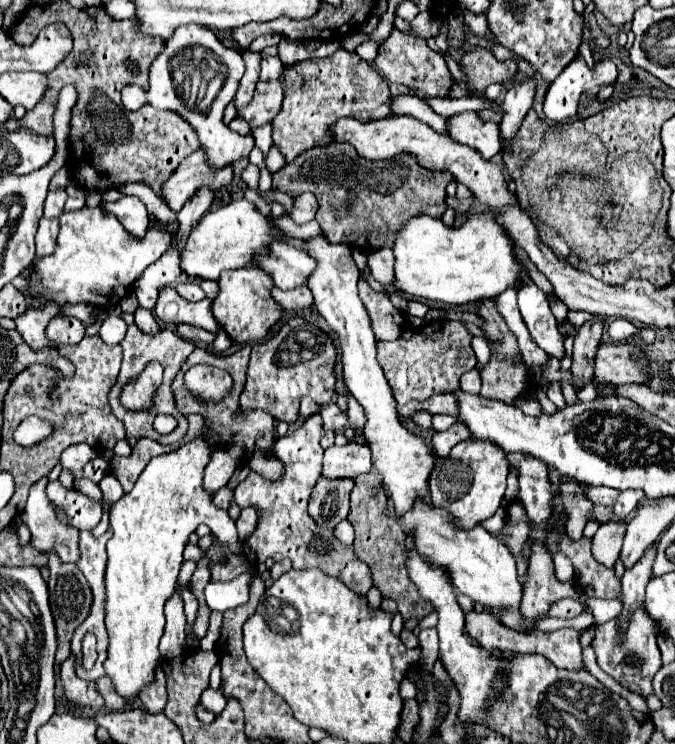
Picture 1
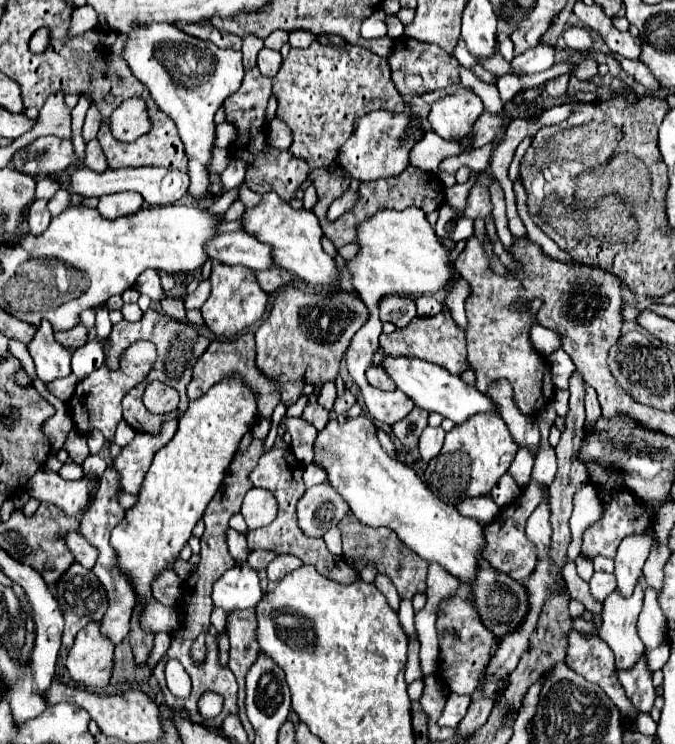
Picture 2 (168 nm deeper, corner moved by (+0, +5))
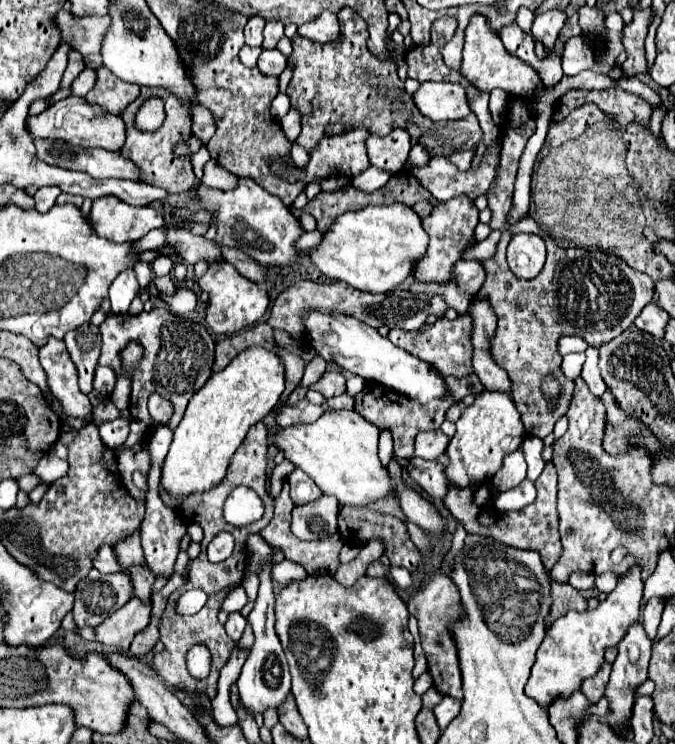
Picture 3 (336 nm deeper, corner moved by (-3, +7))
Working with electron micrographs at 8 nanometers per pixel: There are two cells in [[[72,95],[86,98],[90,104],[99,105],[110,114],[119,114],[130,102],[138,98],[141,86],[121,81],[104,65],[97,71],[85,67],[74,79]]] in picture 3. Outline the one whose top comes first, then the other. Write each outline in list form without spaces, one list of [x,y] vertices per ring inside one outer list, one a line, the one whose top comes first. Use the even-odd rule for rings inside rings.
[[[104,65],[98,67],[95,88],[86,94],[86,101],[99,105],[110,114],[119,114],[138,98],[141,86],[121,81]]]
[[[85,67],[82,72],[74,79],[71,86],[72,95],[85,98],[86,94],[95,88],[97,71],[92,68]]]

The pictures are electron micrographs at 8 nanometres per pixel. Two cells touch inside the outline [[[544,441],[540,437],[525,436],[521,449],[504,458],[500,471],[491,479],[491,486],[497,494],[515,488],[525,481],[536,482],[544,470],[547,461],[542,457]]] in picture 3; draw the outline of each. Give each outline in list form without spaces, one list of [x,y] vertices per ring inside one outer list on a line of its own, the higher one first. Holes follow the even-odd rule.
[[[525,436],[522,442],[521,452],[523,452],[525,464],[527,464],[527,478],[529,481],[536,482],[545,465],[547,465],[547,461],[544,461],[542,457],[544,447],[544,441],[536,436]]]
[[[521,449],[508,454],[504,458],[500,471],[491,479],[491,486],[497,494],[504,493],[509,489],[515,488],[519,483],[527,479],[527,464]]]

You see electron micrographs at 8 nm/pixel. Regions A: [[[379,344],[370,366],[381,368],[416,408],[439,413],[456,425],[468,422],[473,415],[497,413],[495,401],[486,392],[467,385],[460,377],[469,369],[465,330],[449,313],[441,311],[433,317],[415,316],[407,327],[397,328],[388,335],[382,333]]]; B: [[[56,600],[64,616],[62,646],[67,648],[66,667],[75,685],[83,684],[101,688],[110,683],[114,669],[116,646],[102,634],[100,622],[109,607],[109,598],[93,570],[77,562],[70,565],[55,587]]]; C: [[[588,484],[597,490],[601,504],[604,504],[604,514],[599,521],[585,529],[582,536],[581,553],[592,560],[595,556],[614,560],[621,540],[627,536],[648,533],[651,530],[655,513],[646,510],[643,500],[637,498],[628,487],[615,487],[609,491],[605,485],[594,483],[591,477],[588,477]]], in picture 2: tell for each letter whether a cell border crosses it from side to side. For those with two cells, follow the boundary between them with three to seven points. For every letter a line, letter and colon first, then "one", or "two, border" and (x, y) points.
A: two, border (380, 347), (393, 356), (404, 354), (433, 362), (443, 366), (452, 374), (459, 376)
B: two, border (99, 622), (91, 621), (81, 628), (76, 633), (69, 650)
C: one

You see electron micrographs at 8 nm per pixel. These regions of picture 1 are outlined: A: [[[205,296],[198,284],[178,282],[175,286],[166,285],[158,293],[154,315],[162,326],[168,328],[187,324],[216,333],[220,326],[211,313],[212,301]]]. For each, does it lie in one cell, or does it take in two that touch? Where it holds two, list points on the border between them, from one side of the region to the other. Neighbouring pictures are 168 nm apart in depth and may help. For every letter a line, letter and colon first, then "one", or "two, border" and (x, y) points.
A: two, border (174, 286), (173, 288), (180, 295), (190, 301), (198, 301), (205, 297)

